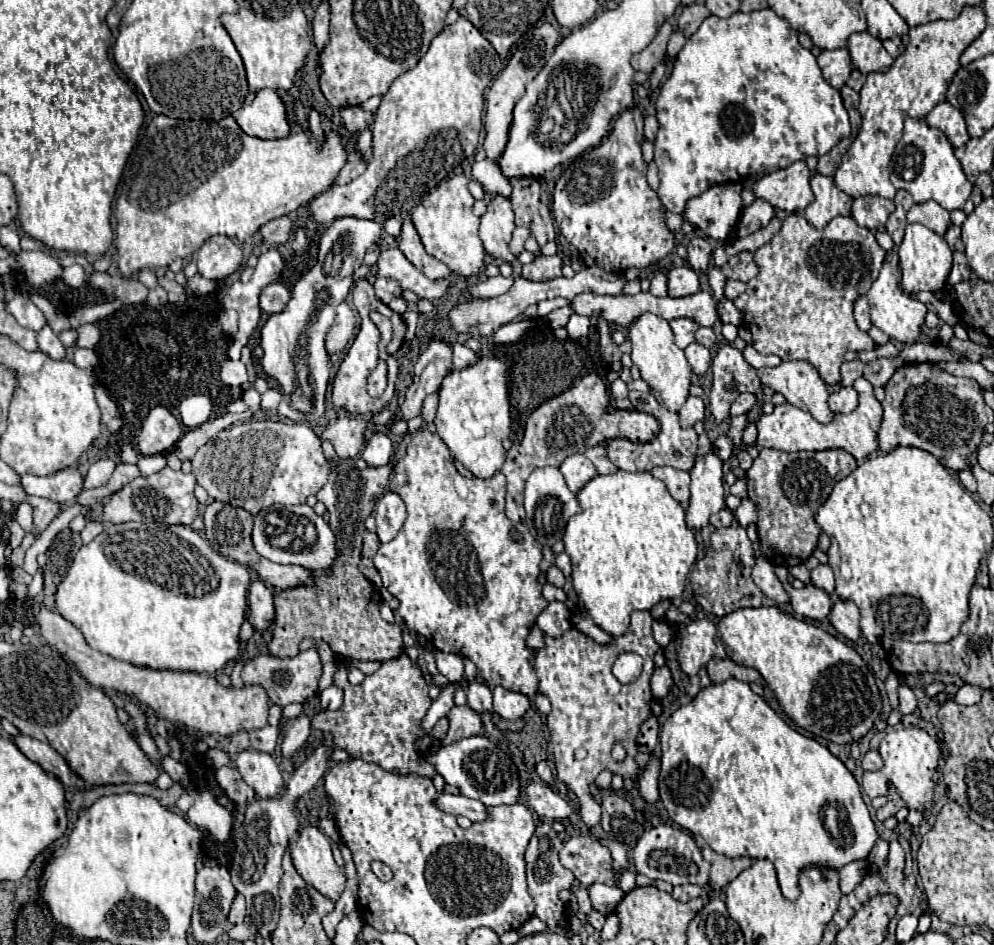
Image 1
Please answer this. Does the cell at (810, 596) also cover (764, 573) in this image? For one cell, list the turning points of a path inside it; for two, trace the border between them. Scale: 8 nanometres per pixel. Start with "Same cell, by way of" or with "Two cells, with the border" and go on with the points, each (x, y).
Two cells, with the border (775, 566), (775, 573), (777, 577), (780, 579), (783, 587), (785, 587), (785, 590), (788, 592), (789, 602)

